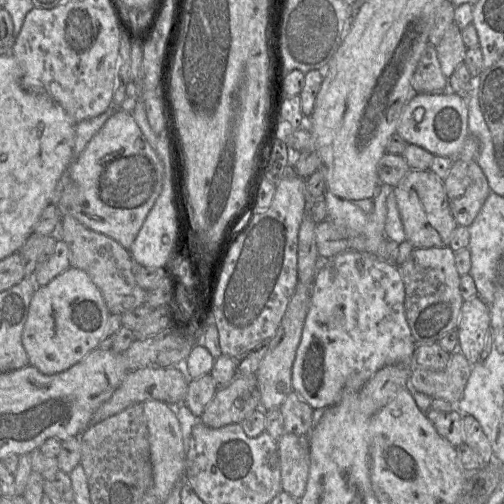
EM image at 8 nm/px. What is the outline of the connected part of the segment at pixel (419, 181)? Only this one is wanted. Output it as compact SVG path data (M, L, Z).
M410 170L393 189L406 240L414 249L448 246L458 225L449 207L443 179L430 170Z

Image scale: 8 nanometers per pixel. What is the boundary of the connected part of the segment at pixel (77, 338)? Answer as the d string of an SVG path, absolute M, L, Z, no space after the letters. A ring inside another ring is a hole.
M69 267L47 285L36 286L22 332L29 365L46 375L67 370L98 347L109 315L100 290L79 268Z

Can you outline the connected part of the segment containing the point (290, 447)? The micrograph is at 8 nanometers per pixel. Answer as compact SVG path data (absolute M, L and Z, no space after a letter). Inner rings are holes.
M284 432L278 440L282 490L301 499L310 473L310 441L307 435Z

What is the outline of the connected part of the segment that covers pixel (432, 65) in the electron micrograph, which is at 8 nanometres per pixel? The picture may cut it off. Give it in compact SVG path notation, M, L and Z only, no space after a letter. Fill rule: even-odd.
M429 42L419 59L411 85L417 93L437 93L449 89L448 78L440 67L436 46Z

